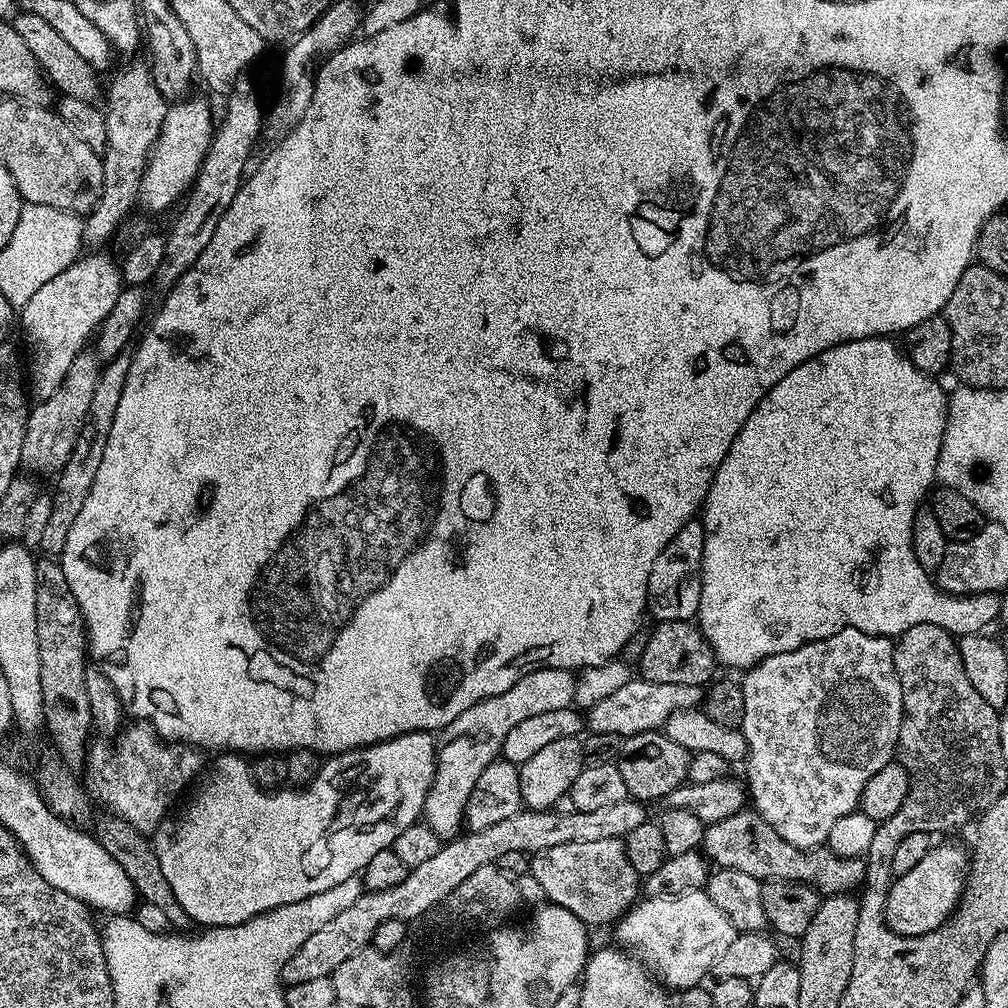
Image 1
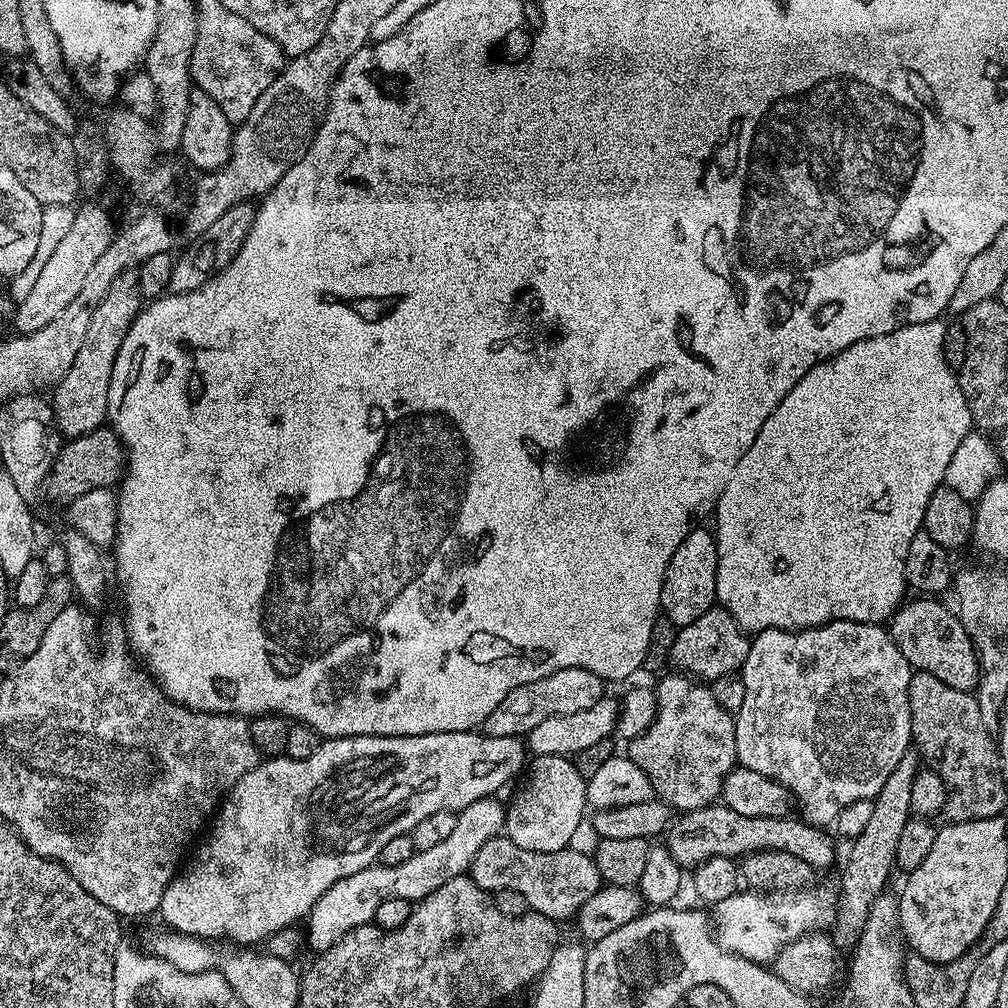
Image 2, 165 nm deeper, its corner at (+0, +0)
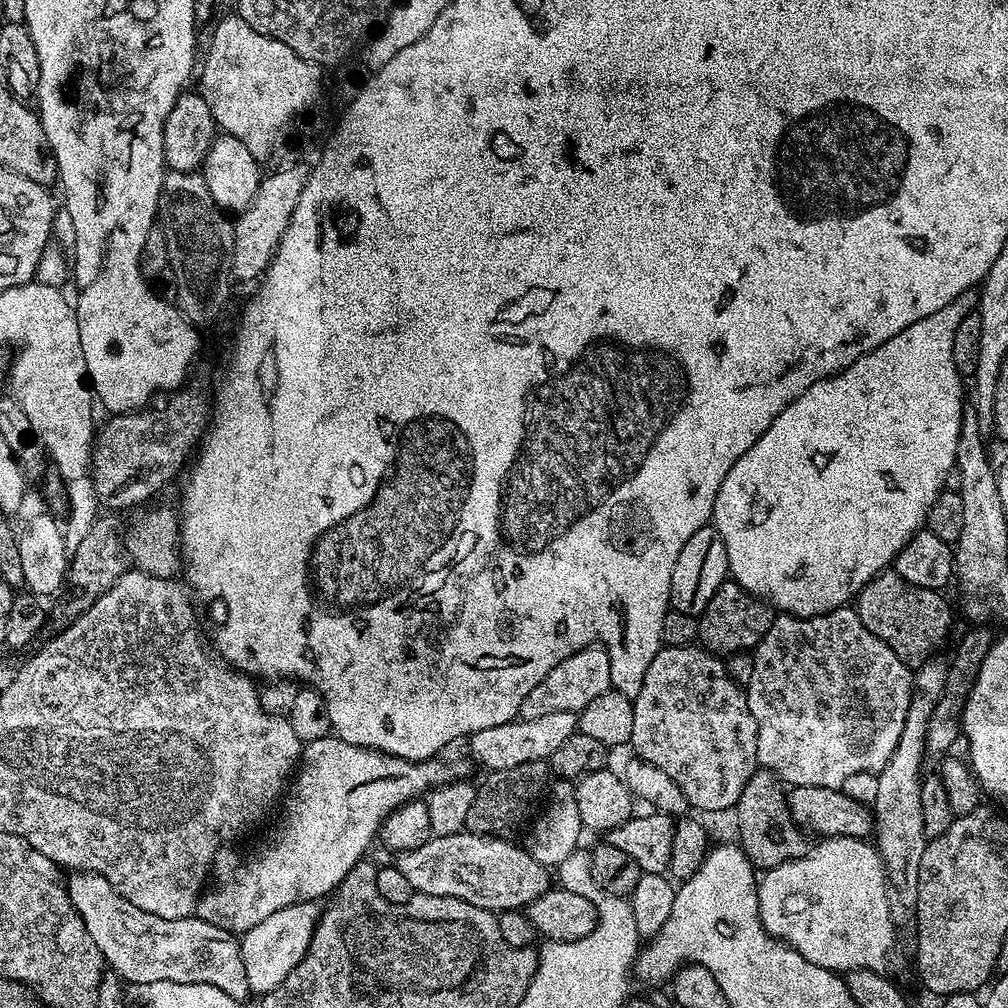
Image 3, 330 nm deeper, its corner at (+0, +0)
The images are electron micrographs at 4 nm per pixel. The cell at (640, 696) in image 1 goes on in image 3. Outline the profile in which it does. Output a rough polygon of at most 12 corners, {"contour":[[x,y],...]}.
{"contour":[[574,712],[517,718],[467,741],[488,772],[548,760],[578,732]]}

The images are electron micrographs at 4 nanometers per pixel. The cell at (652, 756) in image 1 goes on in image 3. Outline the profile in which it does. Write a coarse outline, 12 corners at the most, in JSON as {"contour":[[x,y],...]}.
{"contour":[[662,646],[630,748],[693,809],[757,771],[748,693],[703,646]]}

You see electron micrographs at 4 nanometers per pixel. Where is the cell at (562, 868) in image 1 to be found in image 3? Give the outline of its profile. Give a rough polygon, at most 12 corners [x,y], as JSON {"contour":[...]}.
{"contour":[[433,836],[394,866],[413,893],[488,912],[533,904],[549,869],[508,838]]}

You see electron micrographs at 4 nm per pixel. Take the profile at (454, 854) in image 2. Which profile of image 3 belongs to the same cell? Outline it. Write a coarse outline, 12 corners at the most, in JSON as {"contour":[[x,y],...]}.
{"contour":[[286,906],[239,937],[248,986],[263,994],[302,962],[321,911]]}

